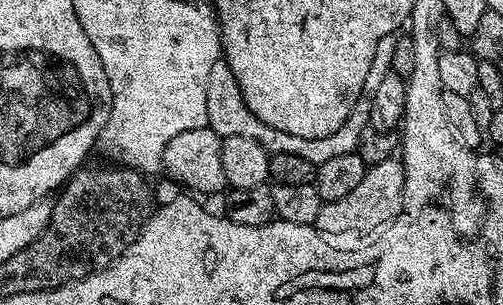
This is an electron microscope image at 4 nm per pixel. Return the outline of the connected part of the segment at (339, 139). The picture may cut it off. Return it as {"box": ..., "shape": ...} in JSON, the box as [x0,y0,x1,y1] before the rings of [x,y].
{"box":[206,60,370,164],"shape":[[[224,60],[212,64],[212,72],[208,75],[208,120],[206,125],[218,133],[220,137],[228,136],[248,136],[248,140],[256,140],[266,149],[267,154],[291,154],[292,156],[304,156],[304,160],[315,164],[324,160],[332,160],[332,156],[344,156],[345,154],[357,151],[358,137],[362,135],[363,130],[367,129],[370,120],[370,98],[363,96],[358,99],[354,110],[348,116],[348,120],[332,136],[323,138],[301,138],[292,136],[288,132],[280,132],[264,120],[260,120],[244,104],[244,96],[232,76],[232,68]]]}

